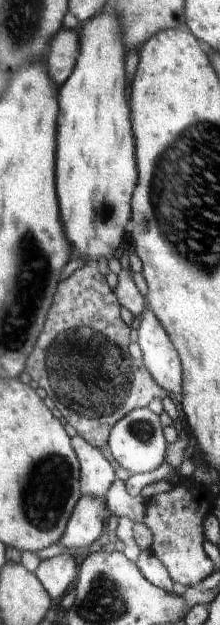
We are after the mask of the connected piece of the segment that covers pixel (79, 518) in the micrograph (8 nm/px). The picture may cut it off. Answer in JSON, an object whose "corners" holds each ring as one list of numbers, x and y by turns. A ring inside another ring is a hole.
{"corners":[[83,495,75,506,74,513,67,523,59,545,62,550,84,549,93,541,100,539,101,530,106,527,108,515,106,514,105,497,96,495]]}

